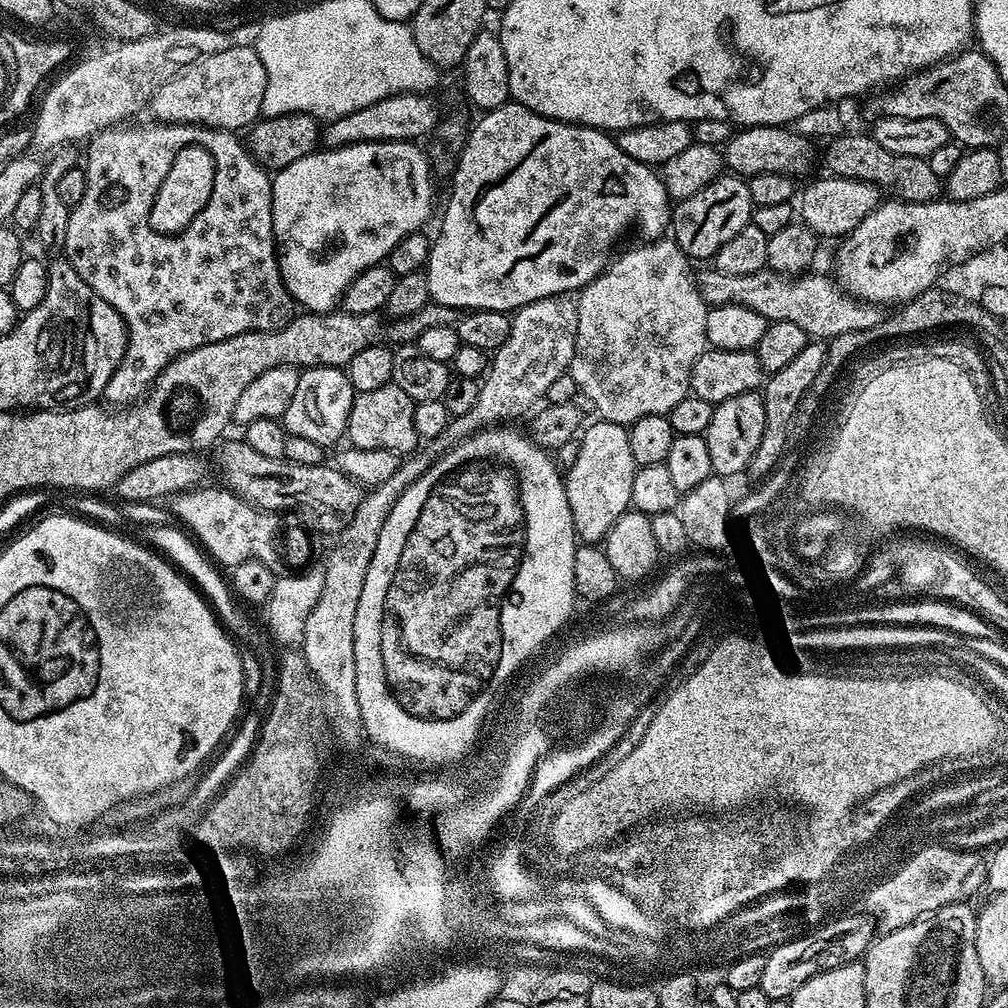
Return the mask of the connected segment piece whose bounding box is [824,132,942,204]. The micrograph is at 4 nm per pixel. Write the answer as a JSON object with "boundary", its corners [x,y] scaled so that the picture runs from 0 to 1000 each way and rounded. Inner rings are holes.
{"boundary":[[[836,132],[820,140],[818,144],[818,167],[824,174],[847,177],[855,181],[863,181],[874,191],[902,202],[914,202],[920,198],[928,198],[935,190],[935,177],[923,169],[920,158],[903,153],[887,153],[867,141],[864,133]]]}

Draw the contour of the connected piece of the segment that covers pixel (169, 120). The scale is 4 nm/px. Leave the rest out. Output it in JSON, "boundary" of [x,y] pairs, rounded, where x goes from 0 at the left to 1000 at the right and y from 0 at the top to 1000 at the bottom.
{"boundary":[[[228,46],[224,50],[220,50],[216,54],[208,54],[207,56],[201,56],[199,60],[192,61],[188,66],[184,67],[183,70],[176,73],[172,79],[165,81],[160,85],[156,91],[154,91],[149,100],[149,108],[156,120],[165,123],[197,123],[204,127],[221,127],[223,129],[242,129],[247,125],[254,122],[256,116],[259,114],[258,106],[260,105],[260,97],[264,93],[264,65],[260,65],[260,58],[255,54],[253,47],[246,46],[246,48],[234,48],[234,46]]]}

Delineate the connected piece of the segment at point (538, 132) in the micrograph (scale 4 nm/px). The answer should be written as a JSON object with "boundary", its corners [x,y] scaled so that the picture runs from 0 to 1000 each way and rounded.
{"boundary":[[[511,101],[499,103],[488,111],[480,111],[477,119],[467,124],[464,139],[452,160],[452,169],[446,176],[448,191],[444,194],[444,207],[440,210],[440,219],[437,222],[437,231],[428,239],[428,250],[425,253],[423,273],[425,276],[425,292],[432,301],[439,306],[453,308],[494,309],[507,311],[531,298],[543,294],[567,292],[587,281],[590,274],[595,273],[605,261],[603,249],[607,246],[611,234],[615,234],[626,222],[631,222],[633,229],[639,233],[640,239],[656,237],[665,226],[665,199],[659,188],[658,178],[650,166],[629,161],[625,153],[617,153],[610,138],[602,130],[593,127],[580,127],[573,123],[562,123],[559,119],[548,119],[545,115],[536,115],[522,105]]]}

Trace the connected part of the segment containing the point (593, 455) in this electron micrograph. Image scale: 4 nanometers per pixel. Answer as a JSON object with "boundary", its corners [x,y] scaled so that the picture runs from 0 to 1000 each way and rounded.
{"boundary":[[[592,416],[590,420],[584,420],[578,426],[573,437],[575,445],[560,476],[567,520],[572,533],[579,538],[598,537],[609,518],[613,518],[618,508],[624,507],[627,498],[625,482],[629,482],[629,470],[633,463],[629,450],[625,450],[623,425],[607,421],[604,417]]]}

